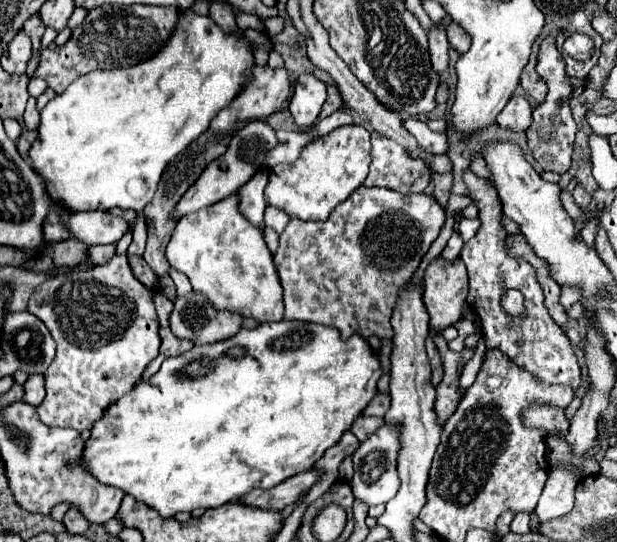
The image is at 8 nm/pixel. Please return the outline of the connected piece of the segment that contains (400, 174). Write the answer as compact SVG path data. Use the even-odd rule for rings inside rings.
M373 132L371 134L371 164L363 186L389 188L401 194L423 192L431 180L425 162L409 158L407 150L397 142Z

